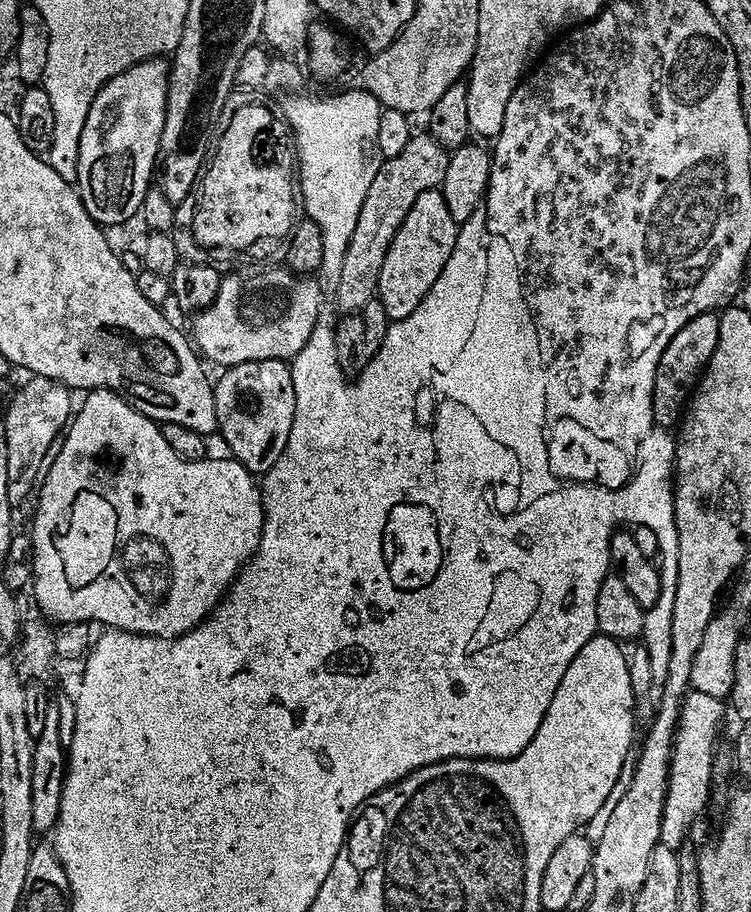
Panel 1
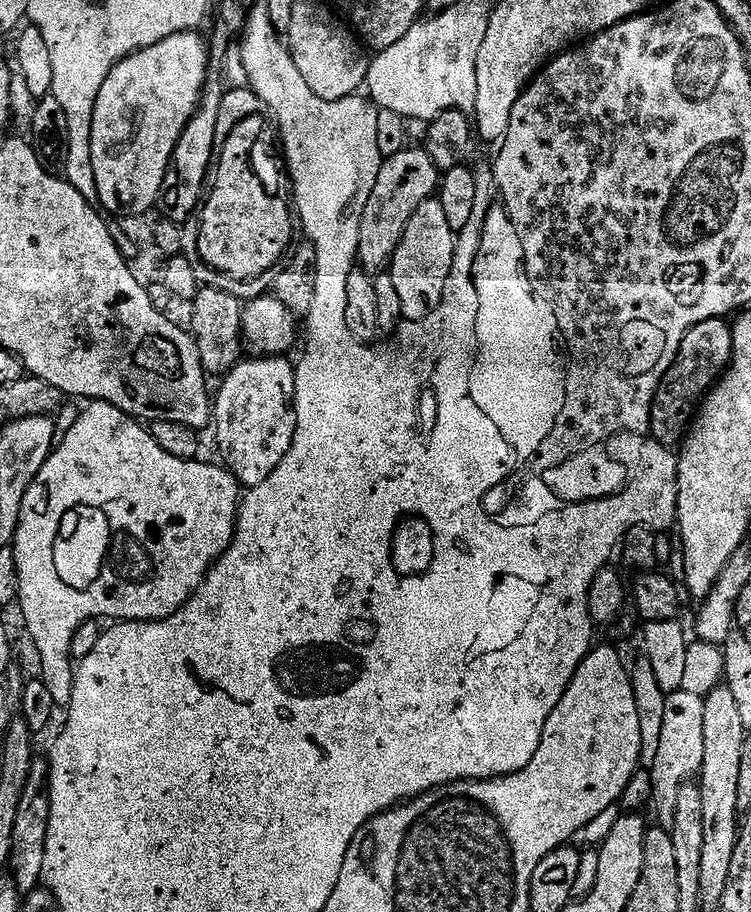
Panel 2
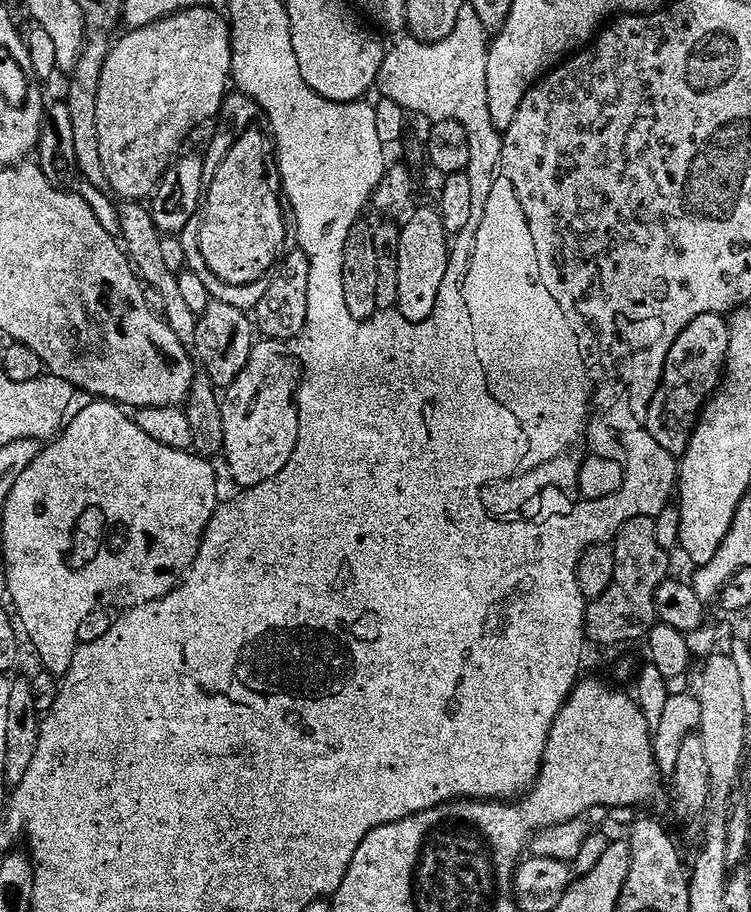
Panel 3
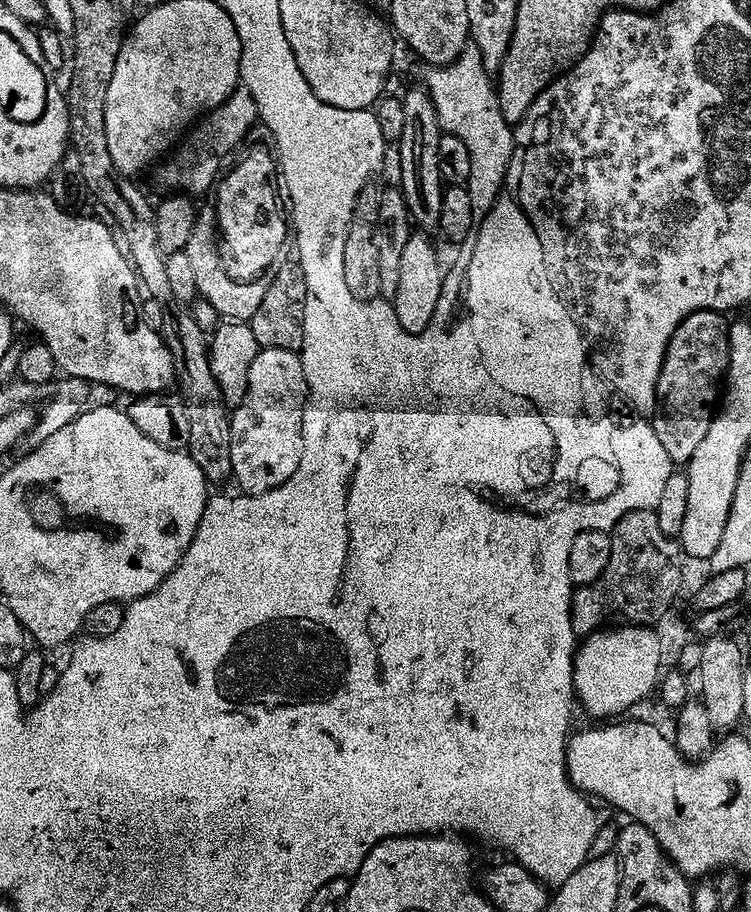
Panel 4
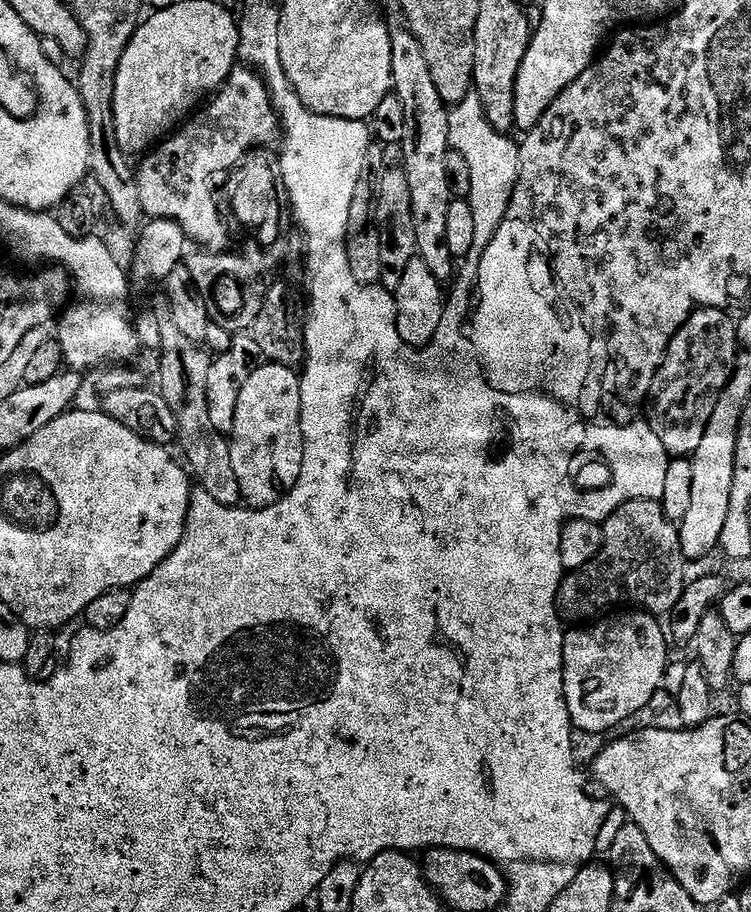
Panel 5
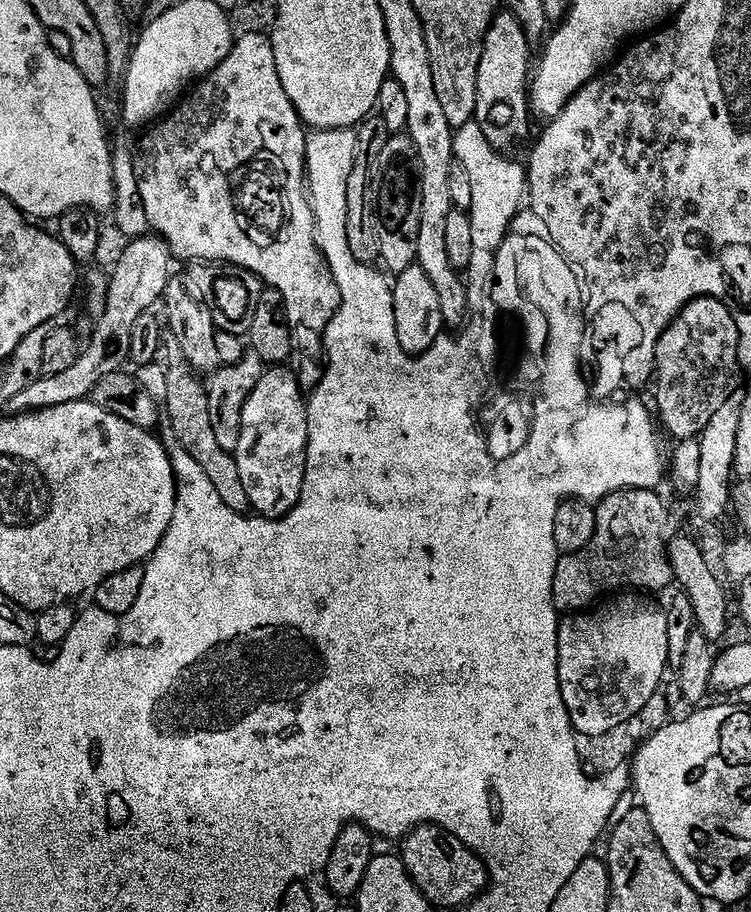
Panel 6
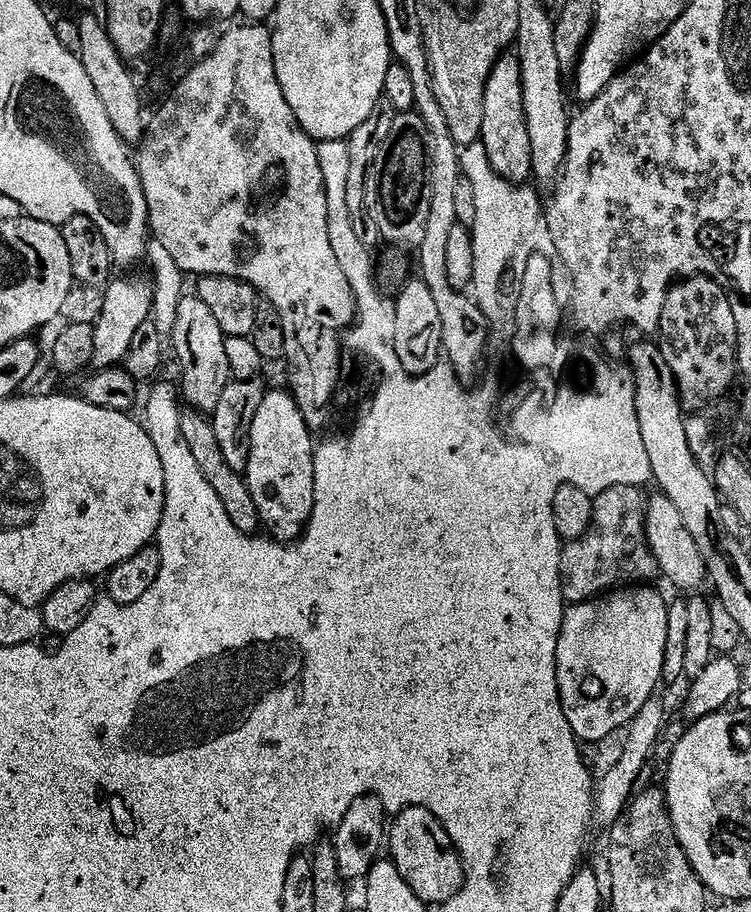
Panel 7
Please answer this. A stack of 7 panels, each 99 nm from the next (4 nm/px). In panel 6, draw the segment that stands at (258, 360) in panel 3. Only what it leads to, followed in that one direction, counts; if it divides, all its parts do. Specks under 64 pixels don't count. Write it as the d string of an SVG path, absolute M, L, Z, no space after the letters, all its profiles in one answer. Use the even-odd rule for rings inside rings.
M284 366L269 367L265 371L264 377L258 382L258 386L254 386L254 390L246 402L246 410L242 410L242 438L238 438L238 450L234 454L238 462L238 475L242 477L242 486L246 489L246 498L248 499L251 511L255 515L263 516L270 520L279 520L281 516L286 515L290 510L294 510L294 506L300 501L302 482L306 474L306 458L308 457L308 405L297 373L295 371L287 372L288 370Z

